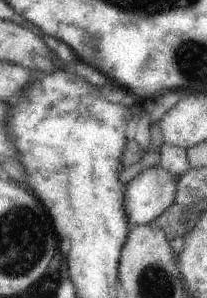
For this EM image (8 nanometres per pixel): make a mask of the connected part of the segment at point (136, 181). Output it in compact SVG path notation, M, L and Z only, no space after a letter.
M159 165L141 170L125 184L123 207L129 228L151 223L174 203L176 178Z

